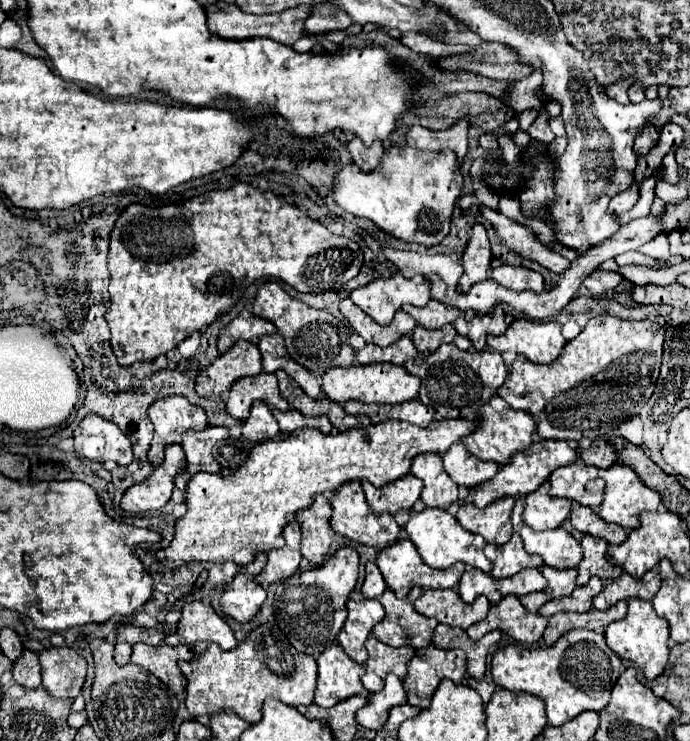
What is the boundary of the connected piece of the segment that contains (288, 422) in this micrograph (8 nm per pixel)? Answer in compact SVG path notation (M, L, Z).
M289 408L285 412L279 412L279 410L273 410L277 422L279 422L279 428L283 434L291 434L293 430L299 430L299 428L319 428L323 434L329 434L331 432L331 422L327 416L305 416L301 412L297 412L295 408Z

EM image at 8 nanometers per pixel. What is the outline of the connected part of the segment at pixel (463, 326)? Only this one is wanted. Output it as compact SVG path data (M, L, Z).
M502 304L495 305L491 314L477 314L471 322L467 322L464 318L458 318L454 322L456 332L461 336L469 336L475 350L483 350L485 336L503 335L507 327Z

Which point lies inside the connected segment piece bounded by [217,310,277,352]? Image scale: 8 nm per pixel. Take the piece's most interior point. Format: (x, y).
(247, 326)

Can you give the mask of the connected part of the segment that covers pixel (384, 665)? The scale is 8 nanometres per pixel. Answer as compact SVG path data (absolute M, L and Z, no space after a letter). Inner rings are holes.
M377 638L367 640L367 652L369 652L369 660L365 662L367 672L361 678L361 682L363 682L365 690L369 690L369 692L379 692L383 688L385 672L393 672L399 678L405 678L407 664L415 656L413 648L385 646Z

